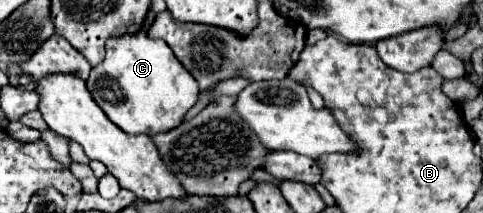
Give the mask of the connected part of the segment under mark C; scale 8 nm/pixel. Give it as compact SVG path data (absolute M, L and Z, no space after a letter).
M144 32L106 42L106 58L92 68L88 90L104 114L120 130L134 136L154 136L180 126L200 94L196 80L182 68L170 46L162 40L150 40Z

